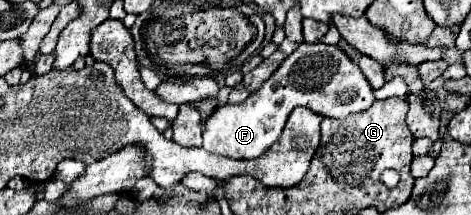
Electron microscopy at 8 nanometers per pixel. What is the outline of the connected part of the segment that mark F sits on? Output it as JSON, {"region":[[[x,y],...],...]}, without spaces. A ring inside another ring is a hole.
{"region":[[[303,42],[275,70],[261,90],[249,96],[243,104],[223,104],[209,116],[203,126],[203,148],[227,158],[257,158],[277,142],[289,114],[297,106],[305,106],[325,118],[345,118],[367,110],[373,102],[375,96],[371,84],[341,48],[323,42]]]}

